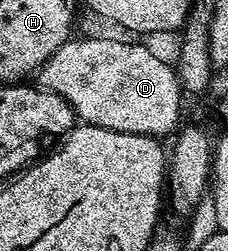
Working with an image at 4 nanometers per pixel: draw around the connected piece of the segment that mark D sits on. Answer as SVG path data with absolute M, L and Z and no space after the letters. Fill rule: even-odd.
M92 36L89 40L69 38L46 61L38 73L39 87L50 90L62 98L74 110L77 121L90 126L102 126L106 130L118 130L126 134L164 138L167 132L177 131L180 120L180 96L182 89L177 69L155 56L144 44L127 44L124 40L103 40Z

